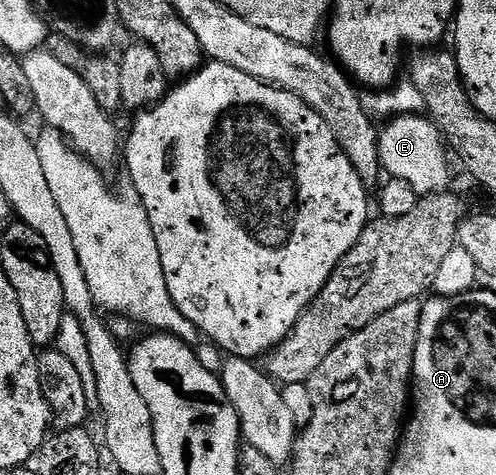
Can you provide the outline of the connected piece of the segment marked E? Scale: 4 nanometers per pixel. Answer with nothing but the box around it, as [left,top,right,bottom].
[378,115,451,197]

